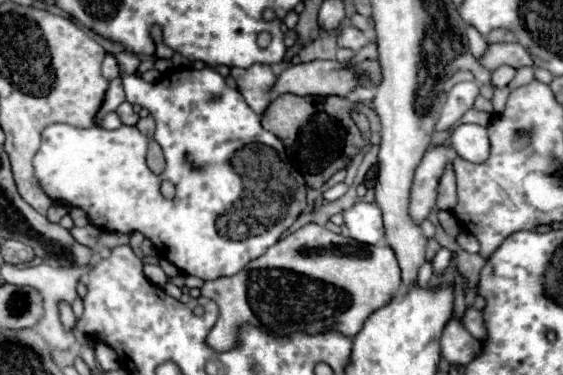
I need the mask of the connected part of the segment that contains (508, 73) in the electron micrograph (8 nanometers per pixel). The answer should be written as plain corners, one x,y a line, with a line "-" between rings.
500,66
500,68
496,68
492,72
492,84
498,86
498,88
504,88
504,86
508,86
508,82
514,76
516,76
516,68
512,68
512,66

